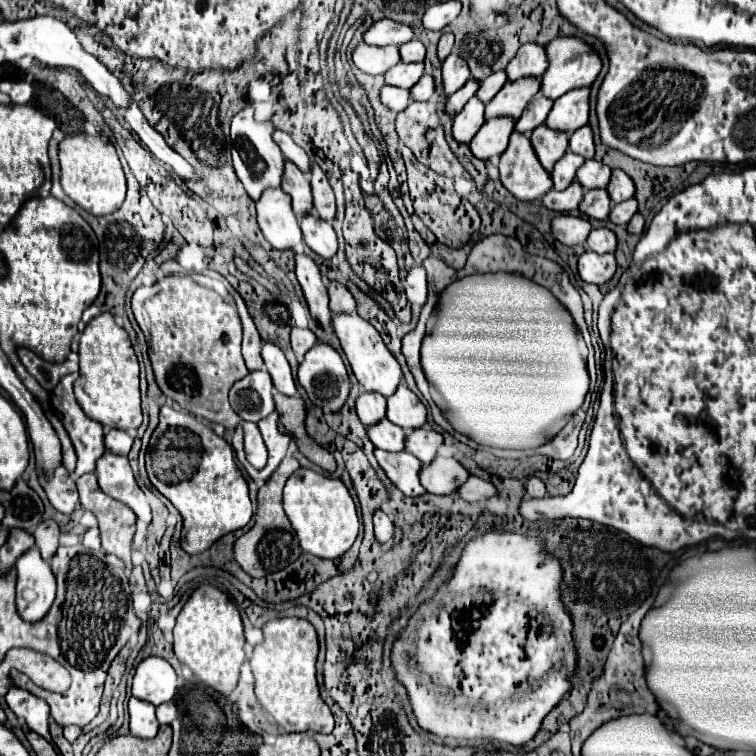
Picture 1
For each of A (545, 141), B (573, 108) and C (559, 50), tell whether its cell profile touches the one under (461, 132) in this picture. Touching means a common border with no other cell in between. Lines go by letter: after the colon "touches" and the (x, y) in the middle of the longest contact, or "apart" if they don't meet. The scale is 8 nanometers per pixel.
A: apart
B: apart
C: apart

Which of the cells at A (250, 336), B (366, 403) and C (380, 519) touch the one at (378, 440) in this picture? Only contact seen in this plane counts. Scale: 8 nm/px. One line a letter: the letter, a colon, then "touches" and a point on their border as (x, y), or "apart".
A: apart
B: touches (375, 422)
C: apart

